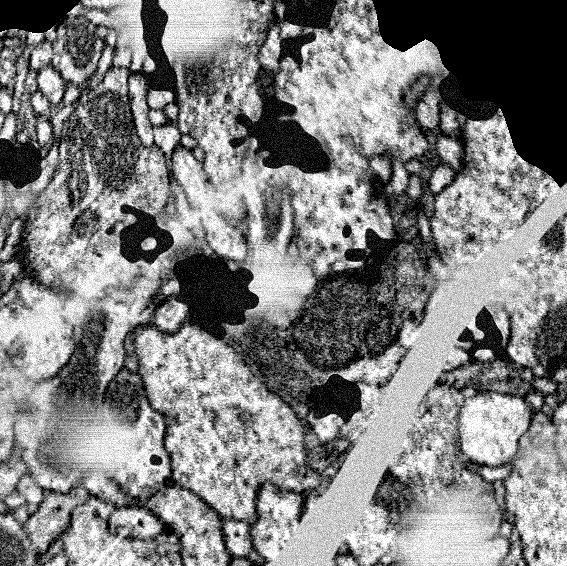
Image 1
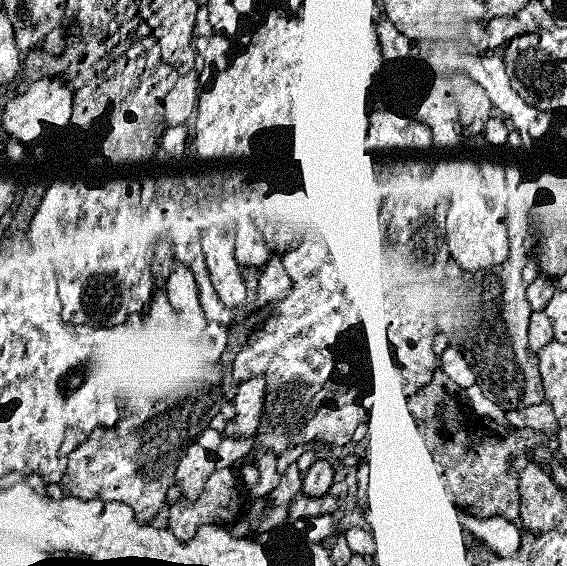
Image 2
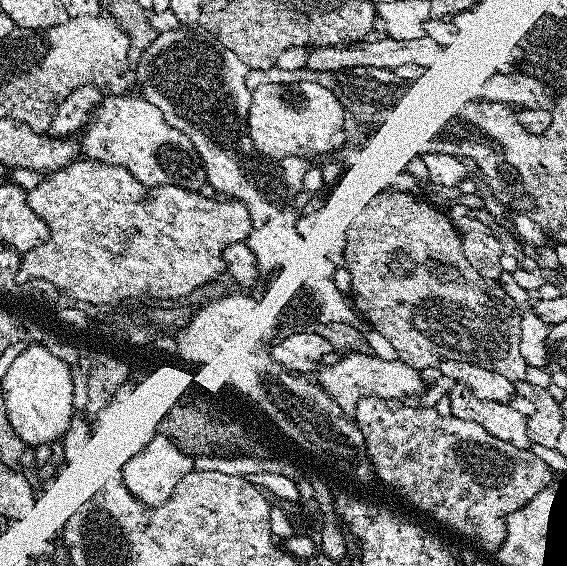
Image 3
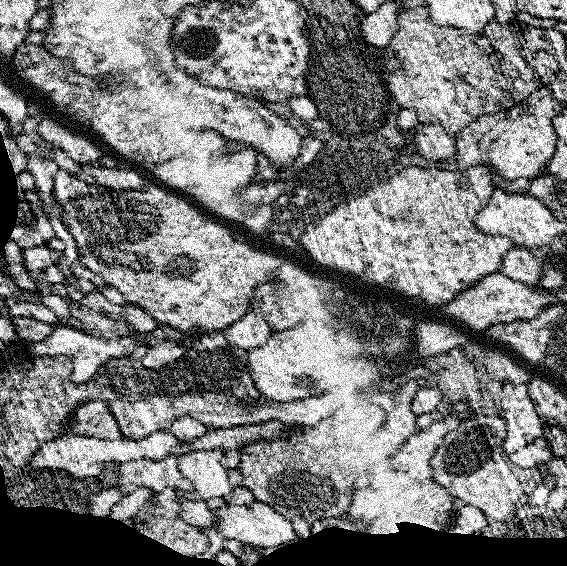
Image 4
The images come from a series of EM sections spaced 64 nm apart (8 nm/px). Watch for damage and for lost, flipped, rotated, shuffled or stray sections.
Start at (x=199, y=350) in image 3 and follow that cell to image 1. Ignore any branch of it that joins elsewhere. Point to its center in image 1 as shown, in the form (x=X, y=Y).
(x=334, y=69)

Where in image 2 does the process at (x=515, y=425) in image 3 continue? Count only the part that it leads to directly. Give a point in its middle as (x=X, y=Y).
(x=199, y=462)

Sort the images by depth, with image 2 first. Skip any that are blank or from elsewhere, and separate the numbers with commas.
2, 4, 1, 3

